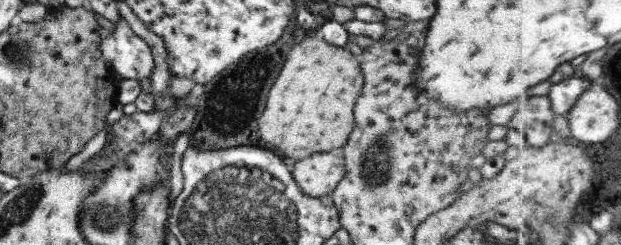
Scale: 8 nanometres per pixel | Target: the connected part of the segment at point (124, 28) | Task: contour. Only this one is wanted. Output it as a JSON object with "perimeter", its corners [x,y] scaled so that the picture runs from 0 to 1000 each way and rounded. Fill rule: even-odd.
{"perimeter":[[[195,73],[184,94],[184,118],[174,139],[159,135],[158,196],[163,233],[176,253],[179,290],[201,322],[225,331],[230,318],[242,314],[243,278],[248,273],[243,204],[240,188],[225,151],[209,122],[208,98]]]}

